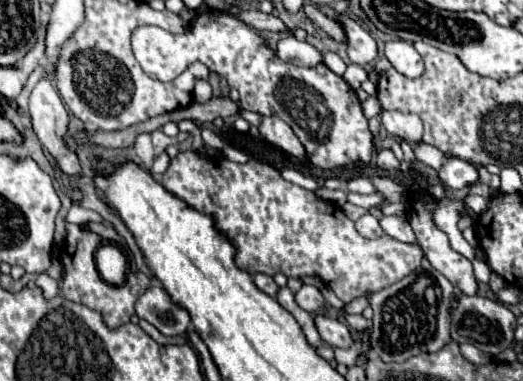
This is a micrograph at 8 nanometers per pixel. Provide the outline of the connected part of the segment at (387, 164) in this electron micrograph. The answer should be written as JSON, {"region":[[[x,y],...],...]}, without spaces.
{"region":[[[380,149],[380,153],[376,155],[376,165],[380,169],[390,171],[390,169],[398,169],[400,167],[400,161],[394,157],[394,153],[390,149]]]}

